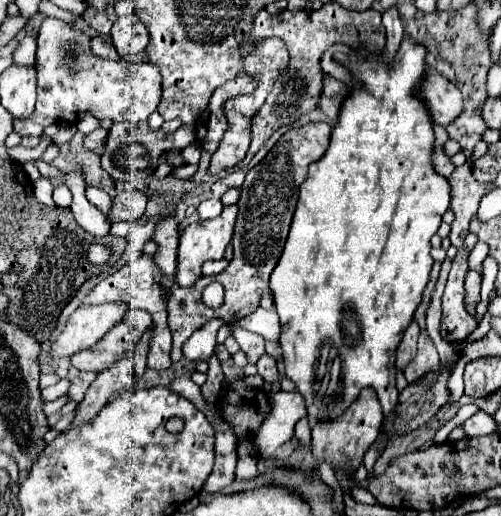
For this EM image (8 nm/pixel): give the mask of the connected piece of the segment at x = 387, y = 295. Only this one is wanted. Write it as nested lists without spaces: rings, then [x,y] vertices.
[[[403,38],[401,48],[395,56],[393,68],[387,68],[379,58],[371,56],[369,60],[361,58],[361,54],[357,54],[357,50],[351,52],[349,58],[345,58],[343,54],[337,54],[337,58],[341,62],[345,62],[351,72],[361,78],[365,82],[365,88],[353,88],[351,96],[343,102],[339,120],[331,132],[331,144],[325,152],[325,156],[309,166],[309,176],[307,180],[301,184],[299,190],[299,202],[297,202],[297,210],[291,222],[291,232],[289,238],[285,242],[283,254],[271,274],[269,280],[269,288],[271,288],[271,296],[273,296],[273,306],[279,314],[279,324],[281,324],[281,338],[279,338],[279,346],[283,348],[283,362],[285,362],[285,376],[295,384],[295,390],[305,398],[305,408],[307,408],[307,418],[311,422],[329,422],[339,418],[349,404],[353,404],[359,396],[359,392],[363,388],[373,388],[377,394],[377,400],[383,408],[385,416],[391,416],[395,412],[397,406],[397,398],[399,392],[395,388],[395,360],[397,360],[397,348],[401,344],[403,332],[409,326],[409,322],[415,316],[415,310],[419,308],[421,300],[423,300],[423,292],[425,286],[429,282],[429,272],[433,266],[433,258],[431,258],[431,236],[437,232],[439,224],[441,224],[441,216],[449,210],[449,202],[451,202],[451,194],[449,194],[449,182],[447,178],[439,176],[433,166],[431,166],[431,152],[433,152],[433,128],[431,128],[431,116],[425,108],[425,104],[415,96],[415,84],[417,80],[423,78],[427,62],[425,62],[425,54],[427,50],[419,44],[415,44],[411,38]]]

